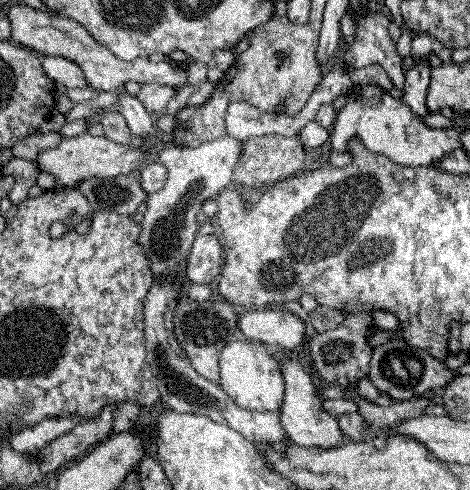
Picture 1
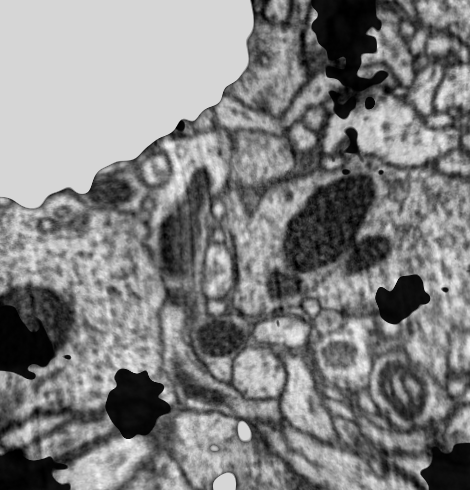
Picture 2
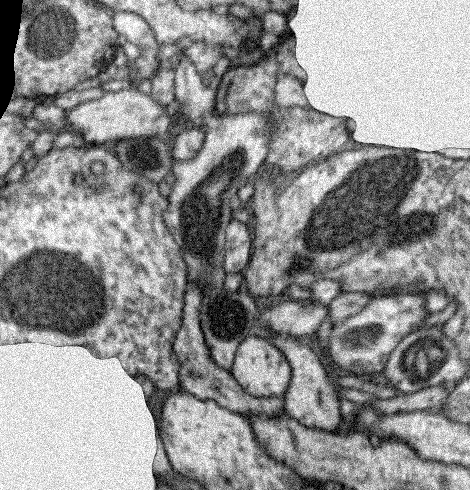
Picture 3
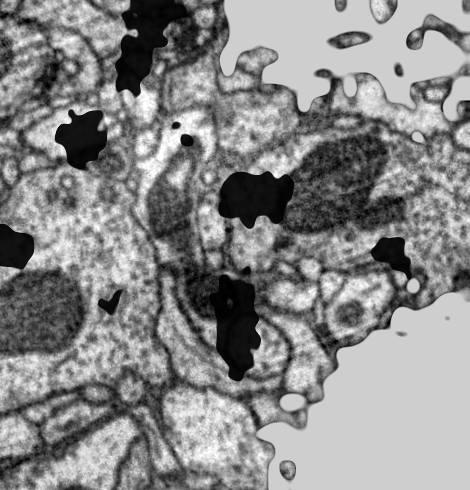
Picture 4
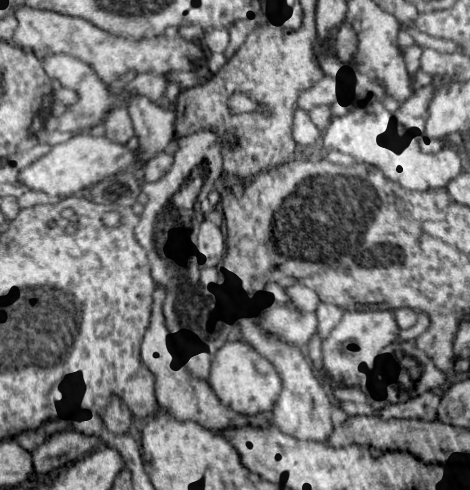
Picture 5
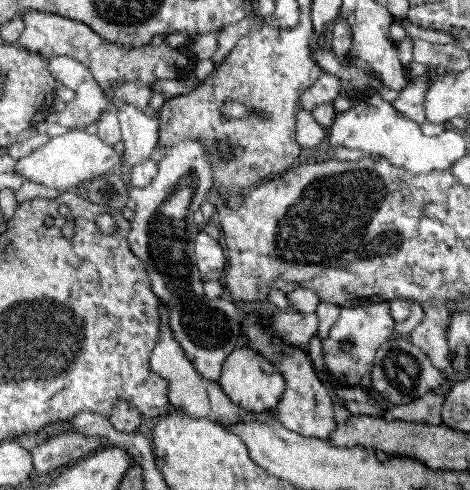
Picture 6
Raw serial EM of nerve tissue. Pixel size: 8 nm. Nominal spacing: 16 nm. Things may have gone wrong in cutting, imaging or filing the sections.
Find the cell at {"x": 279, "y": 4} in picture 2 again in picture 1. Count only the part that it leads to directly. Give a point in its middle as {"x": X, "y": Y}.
{"x": 299, "y": 7}

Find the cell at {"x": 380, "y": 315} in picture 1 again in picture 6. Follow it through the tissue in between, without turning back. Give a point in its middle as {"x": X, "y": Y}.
{"x": 401, "y": 308}

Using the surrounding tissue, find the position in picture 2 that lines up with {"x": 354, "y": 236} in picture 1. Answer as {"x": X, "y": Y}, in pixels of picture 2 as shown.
{"x": 350, "y": 239}

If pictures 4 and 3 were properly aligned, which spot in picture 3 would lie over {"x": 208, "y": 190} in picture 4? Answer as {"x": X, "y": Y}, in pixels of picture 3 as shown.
{"x": 242, "y": 209}

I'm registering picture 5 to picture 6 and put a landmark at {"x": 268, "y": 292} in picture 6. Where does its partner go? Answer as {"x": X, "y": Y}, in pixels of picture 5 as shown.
{"x": 264, "y": 283}

